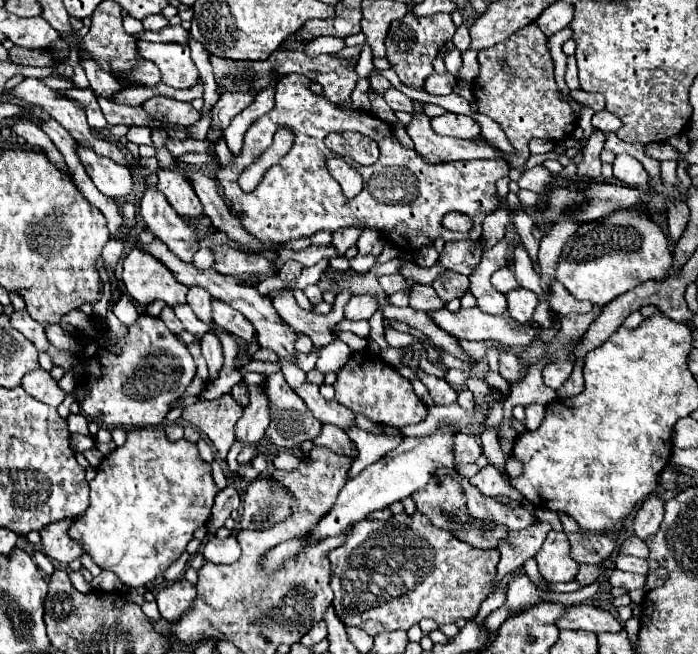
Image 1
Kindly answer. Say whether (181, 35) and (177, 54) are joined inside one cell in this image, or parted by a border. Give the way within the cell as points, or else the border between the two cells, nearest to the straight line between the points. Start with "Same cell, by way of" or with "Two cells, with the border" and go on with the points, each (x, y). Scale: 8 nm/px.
Two cells, with the border (138, 40), (163, 43), (170, 43), (171, 41), (174, 41), (175, 43), (182, 43), (183, 45), (187, 44)

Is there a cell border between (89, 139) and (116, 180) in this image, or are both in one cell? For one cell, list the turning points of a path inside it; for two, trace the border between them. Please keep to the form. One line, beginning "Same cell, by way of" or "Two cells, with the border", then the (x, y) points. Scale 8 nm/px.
Two cells, with the border (76, 142), (86, 145), (86, 148), (94, 149), (98, 156), (110, 157), (114, 162), (117, 161), (117, 163), (128, 167), (130, 173)

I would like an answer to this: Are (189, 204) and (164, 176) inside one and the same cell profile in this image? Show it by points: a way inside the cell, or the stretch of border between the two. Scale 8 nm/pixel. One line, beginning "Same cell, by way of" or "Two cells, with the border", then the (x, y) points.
Same cell, by way of (175, 181)

